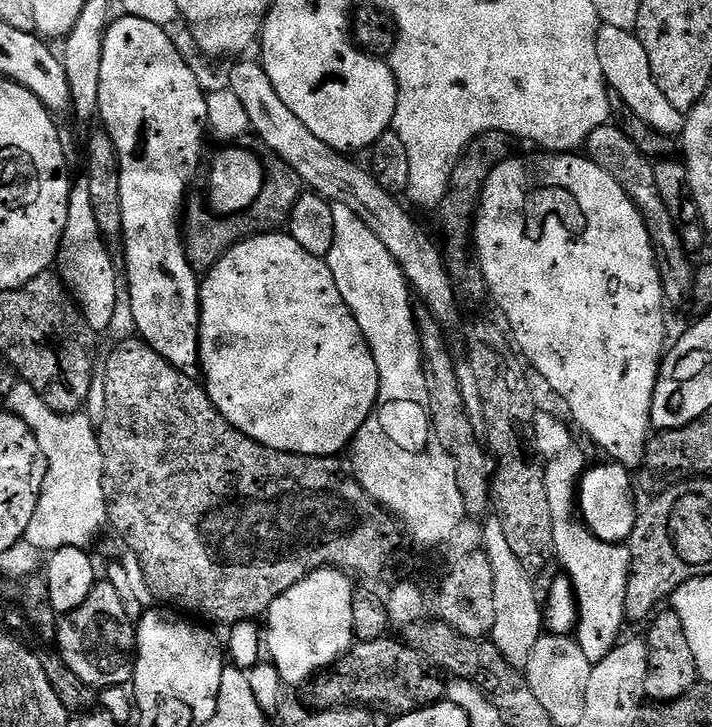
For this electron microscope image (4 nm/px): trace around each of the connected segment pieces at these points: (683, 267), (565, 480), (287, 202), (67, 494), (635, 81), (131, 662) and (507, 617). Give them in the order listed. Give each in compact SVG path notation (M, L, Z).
M612 122L603 124L598 130L594 130L594 134L590 134L586 145L586 155L588 159L593 160L598 166L602 166L602 170L606 170L606 174L610 174L610 178L614 178L618 182L618 186L622 186L622 190L626 190L626 194L642 214L642 218L646 222L646 230L650 234L650 242L656 251L656 265L662 278L665 301L669 305L689 303L692 287L696 281L696 268L694 263L692 264L693 257L684 249L677 217L670 210L666 210L666 202L662 202L662 194L658 194L658 182L654 182L653 161L644 156L638 150L638 146L634 146L634 142L630 142L630 138L624 133L623 127L616 125L615 128L614 124Z
M544 410L536 414L536 439L540 441L540 451L550 462L544 465L544 477L546 478L546 498L550 498L550 518L554 522L554 546L556 547L555 559L560 560L563 575L572 580L576 591L576 605L580 611L580 620L576 624L574 639L582 646L582 654L592 664L602 660L619 643L619 634L623 624L626 624L625 602L626 586L629 584L629 567L632 564L632 551L629 547L619 544L604 544L578 519L578 485L580 477L586 471L584 464L584 452L576 445L572 437L573 429L563 424L556 416Z
M268 154L262 160L266 179L262 194L258 194L255 202L244 212L234 216L222 216L211 211L199 212L192 206L185 207L182 213L182 235L184 249L190 266L197 274L207 274L234 245L252 236L267 236L270 232L280 232L292 216L298 198L306 189L304 183L294 174L282 158Z
M18 382L2 402L38 438L40 449L48 459L48 472L40 486L38 506L24 539L41 553L51 554L59 548L91 549L96 535L108 524L108 503L104 497L104 455L100 449L98 428L83 411L65 414L50 410L34 386Z
M604 24L598 38L598 63L602 65L604 81L613 93L620 95L622 103L628 107L627 111L633 116L642 118L646 126L658 130L660 135L676 138L683 133L685 113L679 112L666 99L666 94L658 90L658 82L654 82L650 70L650 58L646 58L646 50L642 42L636 37L635 31L618 26Z
M97 582L88 600L59 621L54 644L66 666L94 690L131 684L136 675L136 624L128 617L124 600L112 584Z
M489 515L483 524L482 550L486 558L490 558L490 570L494 570L494 626L490 638L498 646L498 650L502 650L506 662L524 666L545 631L542 596L541 593L540 596L536 593L536 588L532 585L533 577L522 566L522 562L514 558L514 550L506 539L506 530L500 517Z

